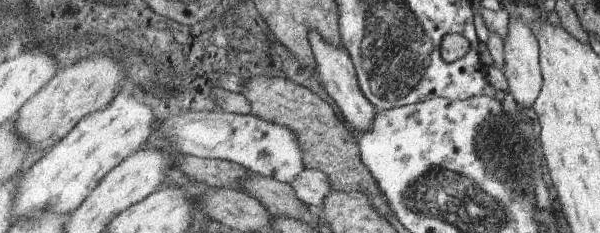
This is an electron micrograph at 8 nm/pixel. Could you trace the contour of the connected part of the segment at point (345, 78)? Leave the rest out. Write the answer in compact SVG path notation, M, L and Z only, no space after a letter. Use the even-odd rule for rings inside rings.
M312 30L308 32L308 42L312 45L312 54L314 54L315 78L318 79L327 94L335 101L346 122L358 131L366 132L368 129L373 128L379 110L362 92L357 77L357 66L354 64L349 51L331 45L319 32Z

